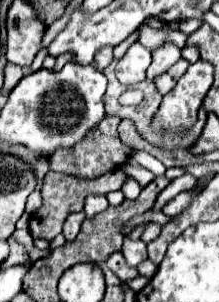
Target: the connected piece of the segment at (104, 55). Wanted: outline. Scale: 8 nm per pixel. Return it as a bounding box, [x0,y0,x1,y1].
[94,47,114,71]

